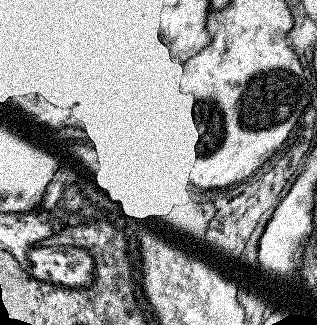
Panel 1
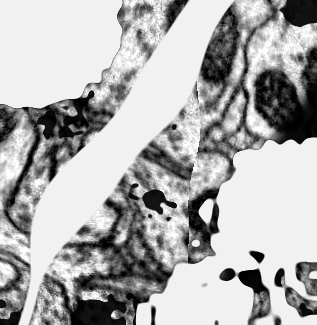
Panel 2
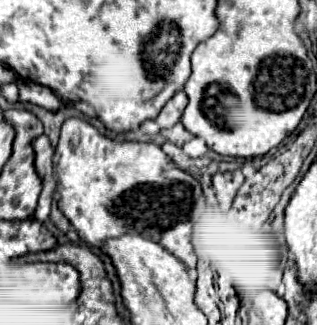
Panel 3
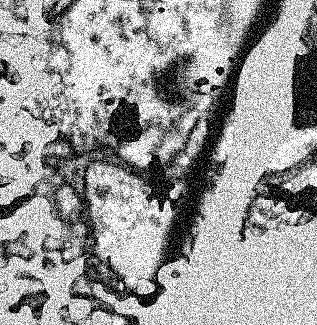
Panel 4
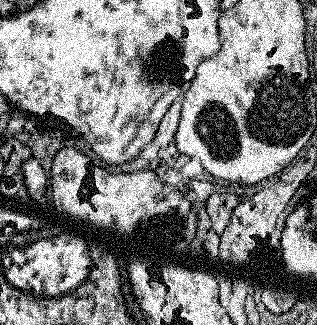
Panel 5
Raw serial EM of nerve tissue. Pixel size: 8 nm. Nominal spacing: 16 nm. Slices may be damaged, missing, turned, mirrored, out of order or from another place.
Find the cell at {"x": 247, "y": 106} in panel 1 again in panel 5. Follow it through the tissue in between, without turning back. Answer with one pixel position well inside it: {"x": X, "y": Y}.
{"x": 251, "y": 109}

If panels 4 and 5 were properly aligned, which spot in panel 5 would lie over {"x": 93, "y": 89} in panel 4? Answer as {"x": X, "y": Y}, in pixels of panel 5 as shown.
{"x": 76, "y": 73}

